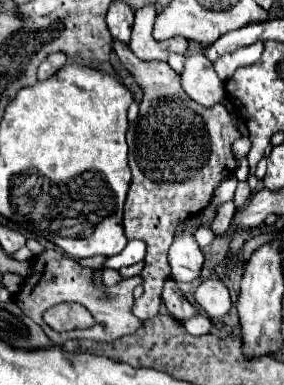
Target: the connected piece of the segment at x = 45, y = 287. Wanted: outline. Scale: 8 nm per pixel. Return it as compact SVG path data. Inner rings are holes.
M46 250L44 254L38 256L38 270L34 272L34 260L32 260L32 272L30 276L24 280L20 294L16 294L16 304L22 308L22 312L26 316L30 316L34 322L38 322L38 326L42 326L42 330L46 332L46 336L62 346L68 338L88 338L88 340L96 340L96 342L112 342L118 340L126 334L136 332L142 322L132 314L132 290L136 286L142 284L140 276L132 276L126 278L122 282L118 282L116 286L96 286L92 282L92 270L90 268L82 268L76 260L56 252L56 250ZM36 280L36 286L34 286ZM60 302L78 302L78 304L86 304L86 308L90 310L90 314L94 316L96 324L88 330L72 330L72 332L54 332L44 320L42 314L50 308L56 306Z

